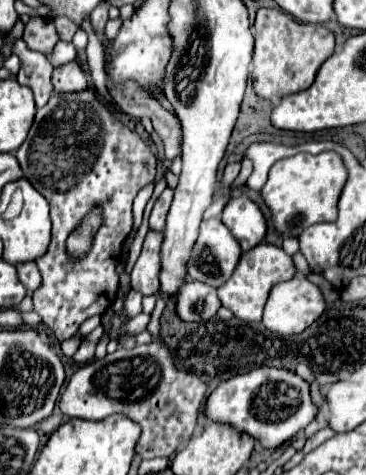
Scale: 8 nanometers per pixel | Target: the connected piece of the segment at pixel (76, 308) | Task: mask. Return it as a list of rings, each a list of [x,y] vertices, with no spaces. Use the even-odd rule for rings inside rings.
[[[84,89],[84,91],[80,91],[80,93],[52,93],[50,101],[48,101],[42,109],[36,111],[32,129],[30,129],[30,133],[28,133],[28,137],[26,137],[26,141],[24,141],[24,145],[20,145],[20,149],[16,149],[16,159],[18,159],[18,163],[20,163],[22,171],[24,171],[24,177],[26,177],[26,179],[32,183],[32,187],[38,189],[38,191],[46,197],[46,201],[50,203],[50,217],[52,217],[52,241],[50,241],[50,247],[48,247],[46,255],[42,255],[42,257],[36,261],[36,265],[38,265],[38,269],[40,269],[40,273],[42,273],[42,287],[34,293],[34,311],[36,311],[36,313],[44,319],[44,323],[54,331],[54,335],[56,335],[58,341],[66,341],[66,339],[70,339],[70,337],[78,331],[78,327],[80,327],[88,317],[104,313],[104,311],[114,303],[116,291],[118,291],[116,265],[120,263],[122,243],[124,243],[124,239],[128,237],[128,233],[132,231],[132,201],[134,201],[136,193],[138,193],[144,185],[148,185],[150,181],[154,181],[154,177],[156,177],[156,161],[158,161],[158,159],[156,159],[156,155],[150,151],[150,147],[144,143],[144,139],[142,139],[134,129],[130,129],[130,127],[118,117],[118,113],[114,111],[114,107],[112,107],[110,103],[102,101],[102,99],[96,95],[94,89]],[[98,201],[106,205],[106,221],[104,221],[102,229],[98,231],[98,235],[96,235],[96,239],[94,239],[92,251],[90,251],[82,261],[72,263],[72,261],[68,261],[68,255],[66,255],[66,239],[68,239],[68,235],[72,233],[72,229],[80,223],[80,219],[88,213],[88,209],[90,209],[94,203],[98,203]]]

